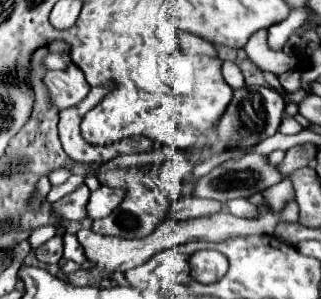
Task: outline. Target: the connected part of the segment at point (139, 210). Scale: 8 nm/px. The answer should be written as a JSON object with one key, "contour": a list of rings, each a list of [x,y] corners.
{"contour":[[[115,169],[115,171],[107,171],[103,175],[99,175],[101,185],[109,185],[109,187],[123,187],[127,189],[127,197],[123,199],[123,203],[105,219],[97,219],[93,221],[93,231],[101,233],[101,235],[113,235],[113,237],[123,237],[123,239],[141,239],[147,237],[149,233],[153,233],[153,229],[165,221],[171,213],[171,199],[165,195],[165,191],[157,189],[153,185],[153,181],[137,171],[137,169]]]}

